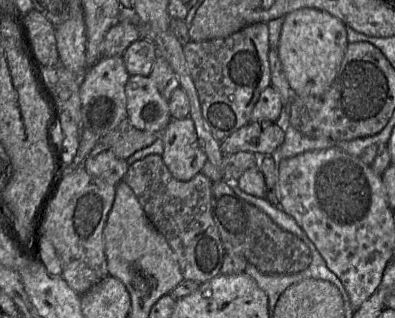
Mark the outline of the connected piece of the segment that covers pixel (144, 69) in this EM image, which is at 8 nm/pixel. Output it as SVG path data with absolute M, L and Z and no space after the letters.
M141 37L126 48L122 57L130 76L149 76L158 55L155 44Z

